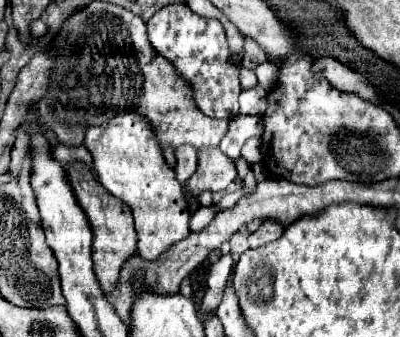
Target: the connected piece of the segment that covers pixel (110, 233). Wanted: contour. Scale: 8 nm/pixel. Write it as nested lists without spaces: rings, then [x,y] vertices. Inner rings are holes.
[[[67,164],[65,166],[67,180],[73,188],[73,194],[83,208],[89,226],[95,234],[95,274],[105,292],[111,292],[117,278],[119,278],[119,268],[137,252],[137,236],[133,230],[133,216],[127,204],[117,200],[113,194],[109,194],[97,180],[95,174],[91,172],[89,166],[85,164]]]

